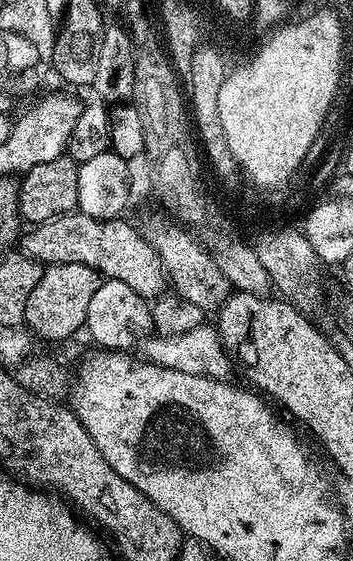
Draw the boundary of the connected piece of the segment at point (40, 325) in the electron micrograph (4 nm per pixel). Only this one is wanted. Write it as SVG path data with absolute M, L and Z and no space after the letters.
M49 264L43 270L36 289L32 289L32 297L28 297L25 326L42 339L72 338L77 331L81 332L85 328L88 305L96 289L100 289L102 280L96 269L88 269L88 265Z

